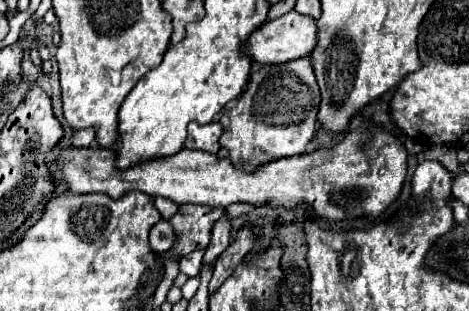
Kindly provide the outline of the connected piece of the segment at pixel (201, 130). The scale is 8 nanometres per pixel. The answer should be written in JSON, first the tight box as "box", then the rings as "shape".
{"box":[184,121,222,153],"shape":[[[192,121],[188,125],[188,139],[184,143],[186,149],[200,149],[200,151],[208,151],[208,153],[218,153],[220,145],[218,139],[222,135],[222,125],[218,121],[212,123],[204,123],[198,125],[196,121]]]}

